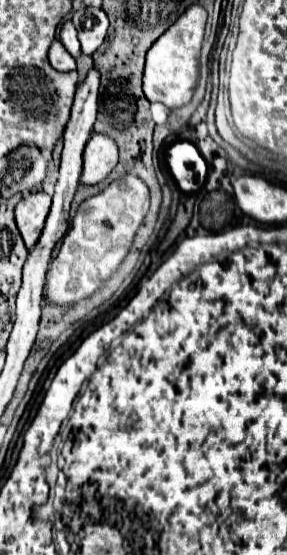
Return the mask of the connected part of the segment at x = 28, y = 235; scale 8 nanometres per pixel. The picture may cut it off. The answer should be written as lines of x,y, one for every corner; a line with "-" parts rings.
40,190
40,192
34,192
28,198
20,200
16,206
16,224
18,224
18,230
20,230
28,250
34,248
34,244
38,242
38,238
42,234
44,220
50,210
50,202
52,202
52,198

